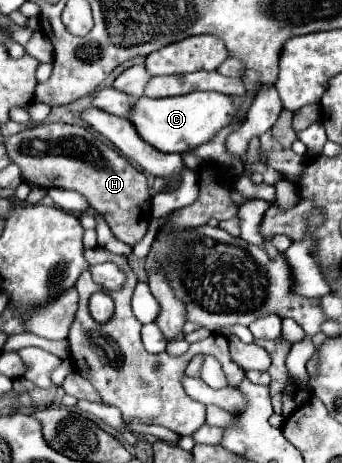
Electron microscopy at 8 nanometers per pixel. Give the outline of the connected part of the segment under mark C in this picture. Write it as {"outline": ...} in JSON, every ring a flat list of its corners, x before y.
{"outline":[[191,92,171,98,147,98,141,96,131,112,129,122,135,126,141,140,161,152,187,152,207,142,215,132,225,128,235,116,235,108,229,96,219,92]]}

